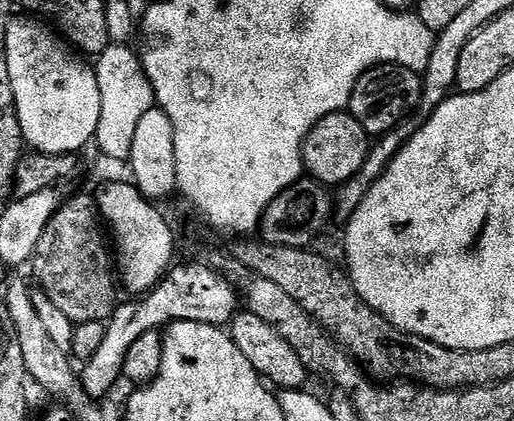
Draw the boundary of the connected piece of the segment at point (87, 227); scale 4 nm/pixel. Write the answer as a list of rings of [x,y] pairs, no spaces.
[[[79,194],[76,198],[68,197],[64,201],[53,220],[49,220],[45,232],[41,232],[41,240],[37,240],[29,270],[35,273],[39,281],[38,289],[43,290],[54,307],[63,312],[75,326],[110,322],[117,305],[117,270],[113,265],[108,239],[101,229],[99,203],[92,195],[90,198],[87,194]]]

